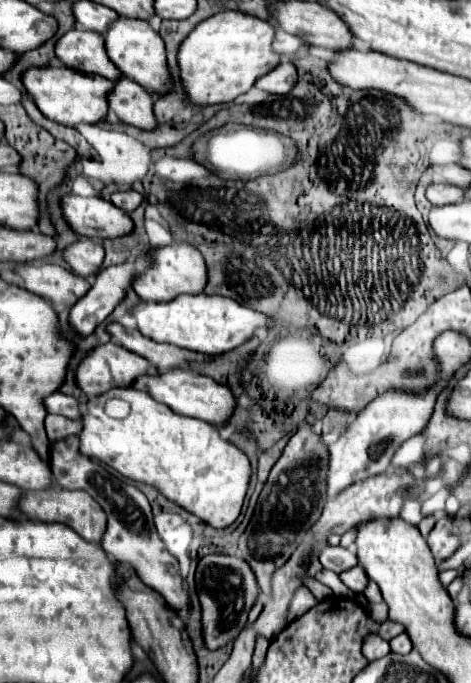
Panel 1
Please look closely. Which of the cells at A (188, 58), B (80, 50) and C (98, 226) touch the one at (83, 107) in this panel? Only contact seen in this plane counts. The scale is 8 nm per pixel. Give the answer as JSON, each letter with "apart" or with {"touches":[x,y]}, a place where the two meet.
{"A":"apart","B":{"touches":[90,73]},"C":"apart"}

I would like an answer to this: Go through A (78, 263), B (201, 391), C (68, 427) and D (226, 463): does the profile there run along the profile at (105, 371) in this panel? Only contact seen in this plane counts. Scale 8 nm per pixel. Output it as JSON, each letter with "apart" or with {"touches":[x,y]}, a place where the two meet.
{"A":"apart","B":{"touches":[141,376]},"C":"apart","D":{"touches":[109,390]}}

